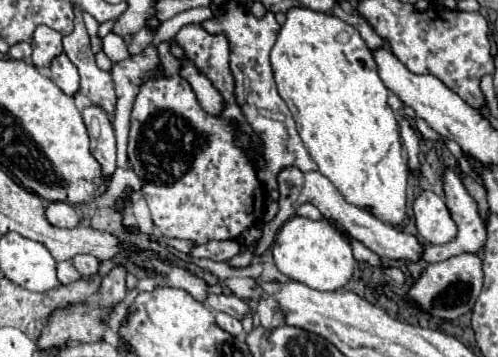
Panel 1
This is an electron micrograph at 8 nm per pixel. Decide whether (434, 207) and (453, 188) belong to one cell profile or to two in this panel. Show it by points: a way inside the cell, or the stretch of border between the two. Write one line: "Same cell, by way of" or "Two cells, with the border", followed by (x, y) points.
Two cells, with the border (426, 242), (432, 245), (445, 245), (450, 243), (458, 234), (457, 222), (453, 220), (445, 198)

